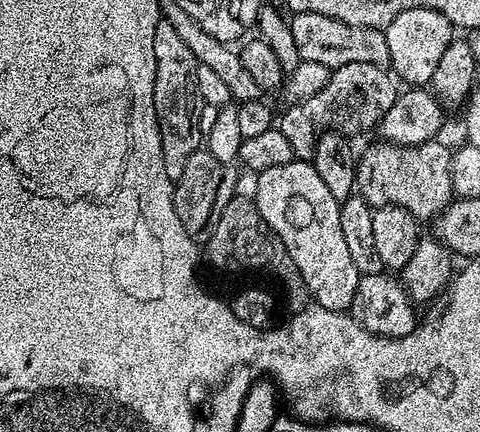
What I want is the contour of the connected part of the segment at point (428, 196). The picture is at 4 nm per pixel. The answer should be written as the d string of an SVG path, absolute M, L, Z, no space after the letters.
M435 138L423 144L388 144L377 142L371 148L361 149L358 161L358 179L356 181L357 195L363 196L373 209L383 208L391 204L408 210L420 222L433 221L455 199L452 186L452 170L450 169L449 147L441 144L441 139Z

